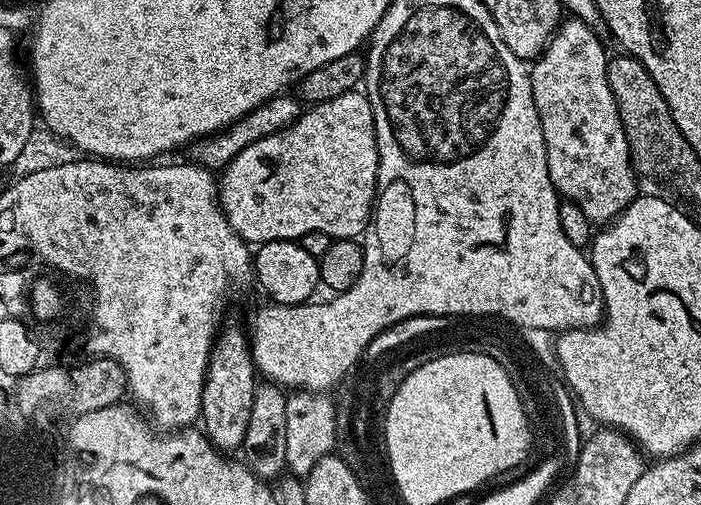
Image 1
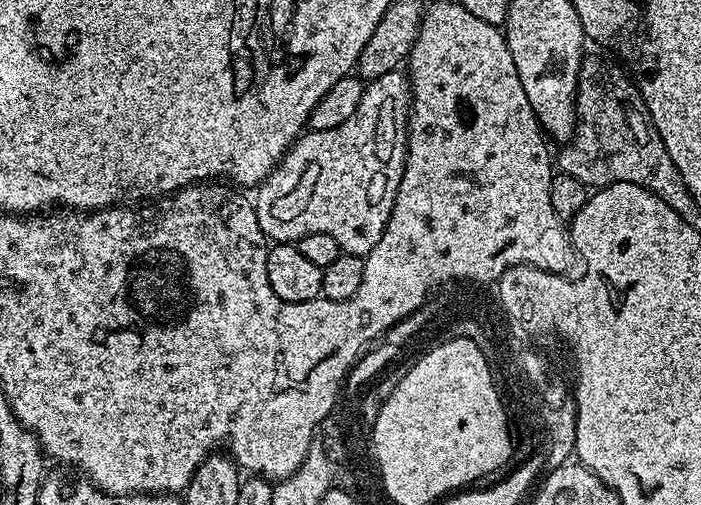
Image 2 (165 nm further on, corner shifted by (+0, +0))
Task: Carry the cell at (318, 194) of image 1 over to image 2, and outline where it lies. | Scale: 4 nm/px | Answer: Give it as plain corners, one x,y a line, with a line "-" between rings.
397,70
390,74
382,74
382,78
365,83
362,102
358,102
358,110
354,110
354,114
350,114
350,118
346,118
346,122
342,122
342,126
334,126
334,130
325,132
308,130
297,138
287,154
276,163
276,169
255,189
254,203
258,214
258,226
262,226
265,237
272,242
295,242
306,234
330,234
334,238
334,242
338,242
341,253
349,256
368,256
370,250
374,250
374,246
378,246
378,238
382,238
382,230
386,230
394,206
394,198
398,194
398,186
402,182
404,163
408,157
408,113
411,102
410,85
407,75
403,71

